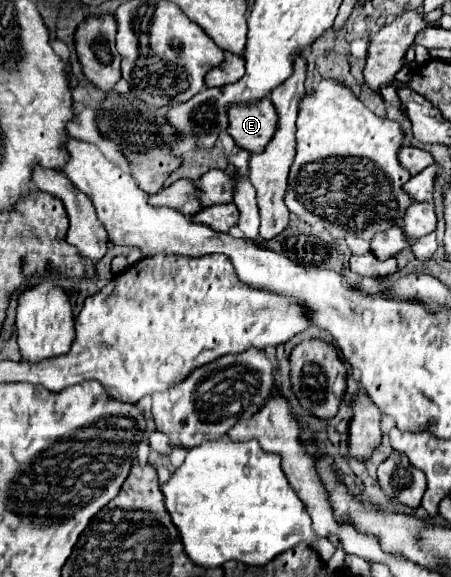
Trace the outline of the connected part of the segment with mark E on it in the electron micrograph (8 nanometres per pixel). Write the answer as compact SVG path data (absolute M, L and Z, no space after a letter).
M268 98L228 108L228 130L238 146L248 152L262 152L276 132L276 110Z

